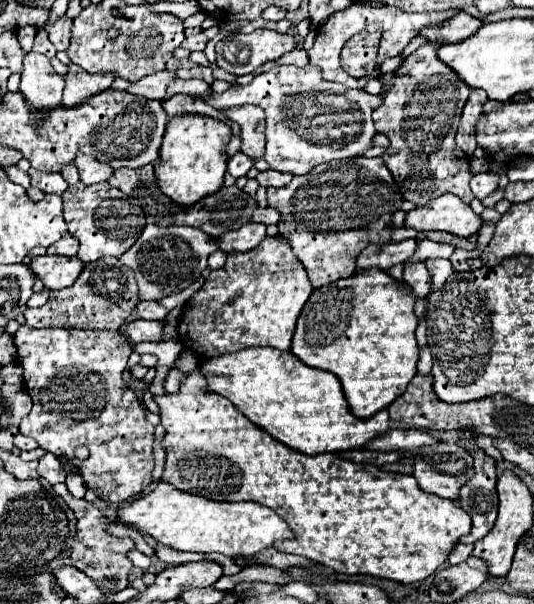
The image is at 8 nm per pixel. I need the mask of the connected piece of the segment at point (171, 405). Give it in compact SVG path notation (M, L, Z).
M201 365L183 379L179 393L153 395L153 399L159 405L161 425L165 427L163 449L167 457L161 479L191 495L215 501L255 501L271 507L295 533L291 541L277 541L277 551L307 557L337 573L363 573L399 583L413 583L429 577L445 563L459 537L467 535L471 529L471 515L463 511L457 501L423 491L413 475L381 471L375 465L353 463L335 453L303 455L281 445L265 429L251 423L229 399L209 391Z

